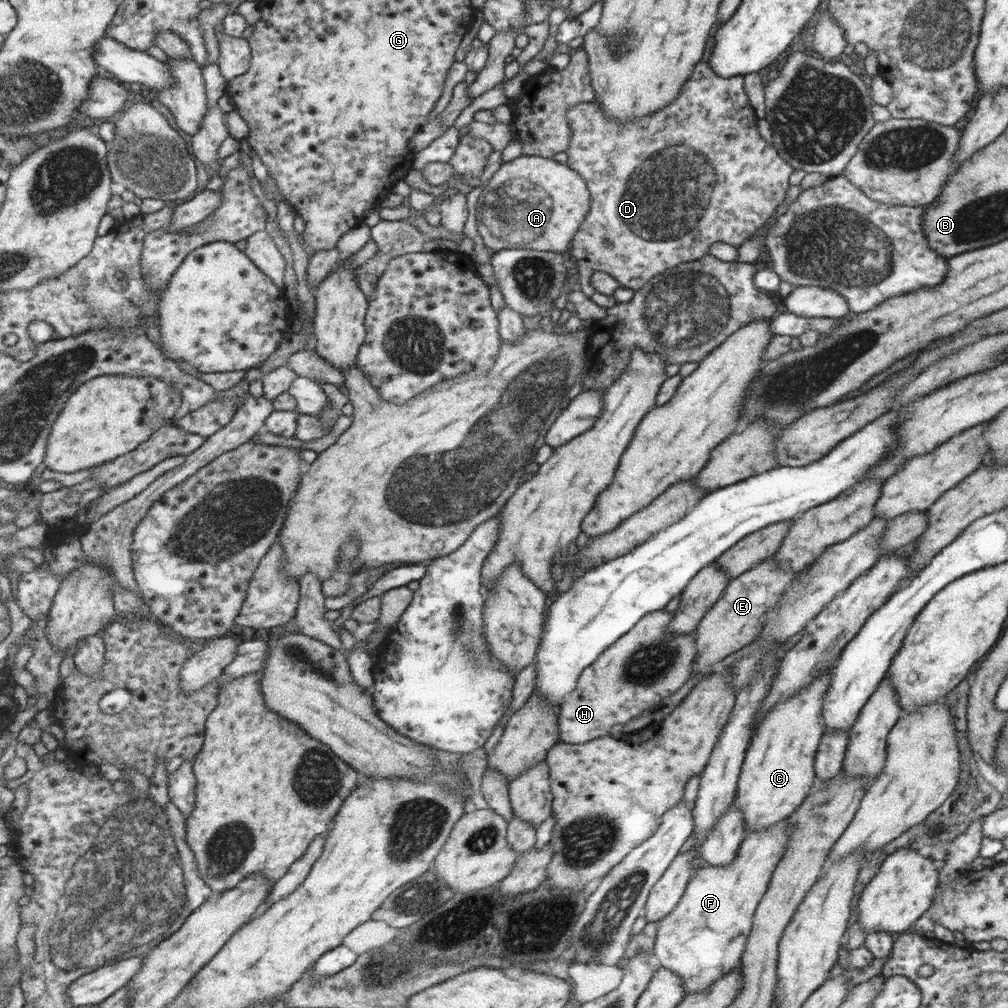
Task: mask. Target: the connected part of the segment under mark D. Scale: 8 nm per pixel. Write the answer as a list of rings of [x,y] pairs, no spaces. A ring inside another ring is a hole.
[[[699,63],[667,108],[651,116],[634,121],[608,119],[593,101],[574,104],[567,110],[566,119],[573,134],[565,150],[566,163],[583,176],[583,181],[587,180],[586,188],[591,188],[593,204],[587,224],[579,228],[579,236],[575,236],[570,252],[577,268],[580,291],[588,300],[603,306],[603,294],[589,284],[593,272],[605,272],[619,287],[636,291],[655,275],[702,258],[715,243],[723,242],[735,248],[747,244],[755,237],[755,232],[783,208],[787,192],[791,192],[795,168],[771,143],[759,138],[755,128],[757,118],[741,84],[741,76],[720,77],[707,63]],[[635,162],[641,162],[641,166],[633,170]]]

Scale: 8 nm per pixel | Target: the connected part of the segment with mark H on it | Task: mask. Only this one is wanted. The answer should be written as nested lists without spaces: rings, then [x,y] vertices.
[[[663,609],[642,615],[632,630],[620,636],[617,642],[594,660],[591,668],[579,676],[579,688],[563,700],[557,714],[559,739],[567,744],[581,744],[603,737],[609,726],[635,718],[641,710],[655,706],[661,698],[667,698],[683,686],[689,676],[689,668],[694,663],[694,631],[687,634],[667,631],[672,613]]]

